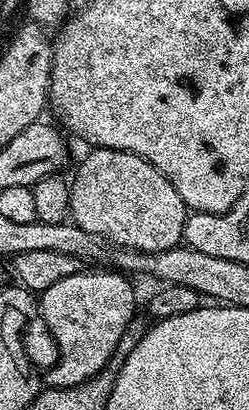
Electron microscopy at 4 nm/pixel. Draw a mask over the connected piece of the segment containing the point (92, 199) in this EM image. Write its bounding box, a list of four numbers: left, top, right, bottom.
[70,148,187,252]

